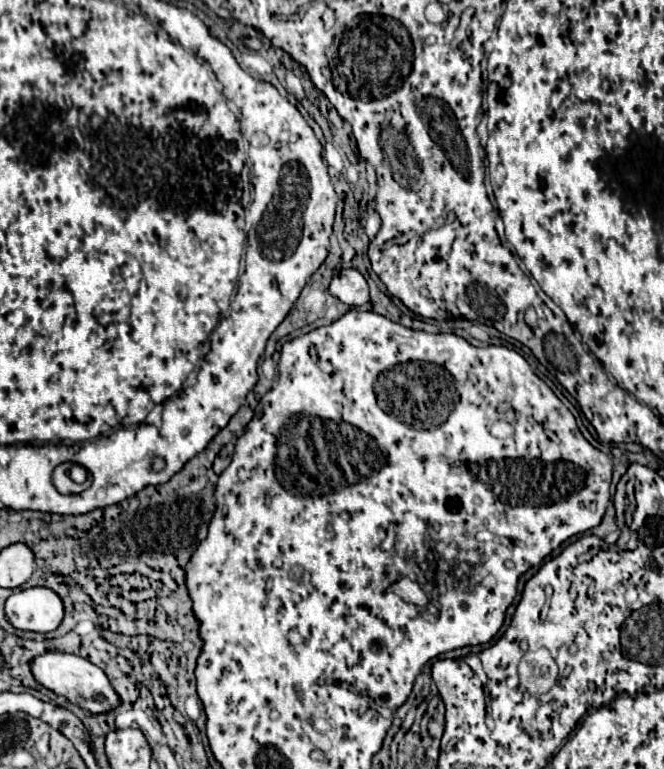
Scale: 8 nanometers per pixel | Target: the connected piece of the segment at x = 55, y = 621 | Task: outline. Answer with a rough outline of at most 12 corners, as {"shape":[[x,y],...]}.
{"shape":[[49,587],[17,589],[5,601],[23,631],[55,631],[63,601]]}

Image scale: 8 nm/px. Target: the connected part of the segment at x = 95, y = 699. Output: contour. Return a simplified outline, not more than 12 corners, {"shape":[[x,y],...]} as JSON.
{"shape":[[47,653],[31,671],[43,687],[89,713],[121,703],[83,657]]}

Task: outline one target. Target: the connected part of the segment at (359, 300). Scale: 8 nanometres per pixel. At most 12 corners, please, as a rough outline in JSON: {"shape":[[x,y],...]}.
{"shape":[[357,269],[331,281],[331,295],[351,307],[369,301],[369,287]]}

